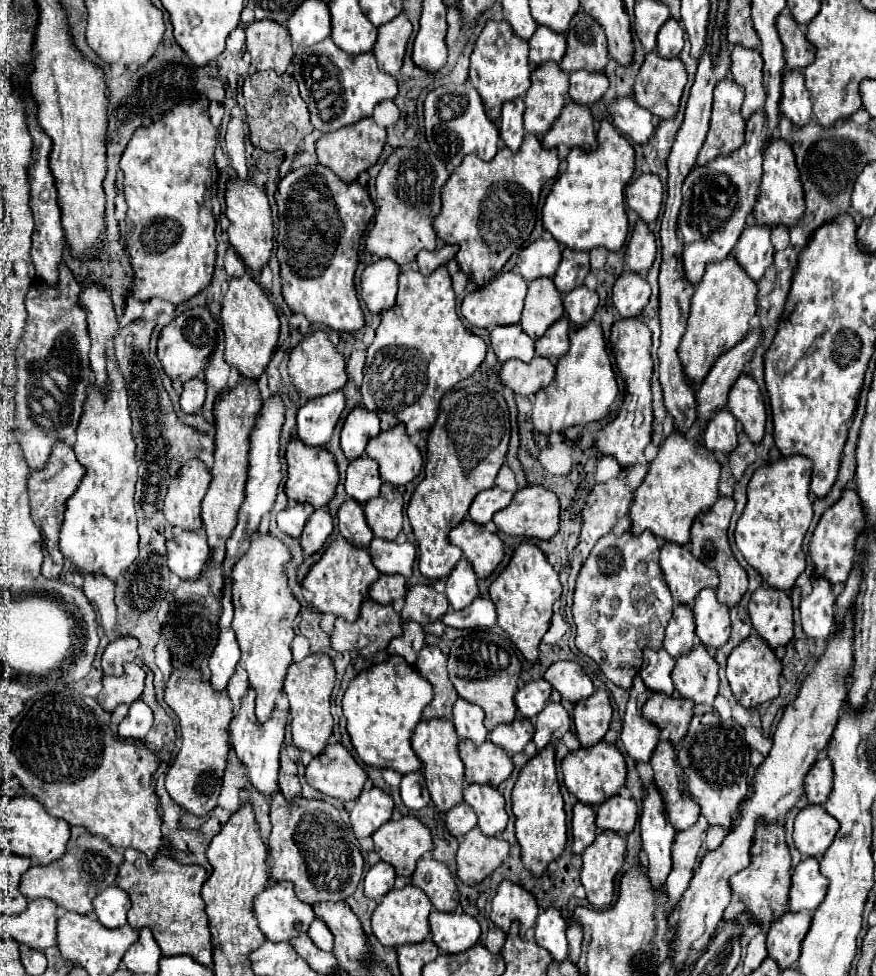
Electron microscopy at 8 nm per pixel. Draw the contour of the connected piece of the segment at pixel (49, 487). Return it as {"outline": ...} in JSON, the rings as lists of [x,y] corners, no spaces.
{"outline":[[[58,443],[52,449],[52,455],[48,459],[46,469],[42,473],[32,473],[30,479],[28,479],[28,495],[30,495],[30,507],[32,507],[32,521],[34,521],[34,525],[44,535],[42,575],[46,575],[46,577],[58,577],[60,571],[62,571],[64,557],[62,557],[62,553],[58,549],[58,529],[62,525],[62,517],[64,517],[64,509],[66,509],[66,499],[78,487],[78,481],[80,481],[82,473],[84,473],[84,469],[82,469],[80,461],[76,459],[74,451],[70,447]]]}

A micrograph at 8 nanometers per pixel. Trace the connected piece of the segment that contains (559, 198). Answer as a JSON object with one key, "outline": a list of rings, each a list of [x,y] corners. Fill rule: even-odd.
{"outline":[[[600,121],[598,127],[598,149],[582,151],[572,147],[568,155],[568,167],[554,183],[542,209],[544,227],[552,237],[568,247],[562,253],[562,263],[554,275],[554,285],[560,293],[582,285],[590,273],[588,253],[594,247],[606,247],[608,251],[620,251],[628,235],[628,219],[624,211],[624,187],[634,173],[634,149],[628,139],[616,131],[608,121]],[[578,249],[578,251],[574,251]]]}

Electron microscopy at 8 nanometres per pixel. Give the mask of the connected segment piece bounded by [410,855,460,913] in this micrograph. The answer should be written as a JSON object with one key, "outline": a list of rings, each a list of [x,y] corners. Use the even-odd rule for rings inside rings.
{"outline":[[[430,855],[418,861],[418,867],[410,877],[410,883],[420,887],[428,895],[434,909],[444,913],[452,913],[458,909],[460,893],[456,889],[454,877],[450,875],[444,863],[432,859]]]}

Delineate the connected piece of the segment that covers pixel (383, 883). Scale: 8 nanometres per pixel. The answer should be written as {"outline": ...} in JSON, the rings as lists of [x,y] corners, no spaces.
{"outline":[[[378,861],[364,879],[364,895],[368,899],[376,899],[376,897],[384,897],[392,887],[394,887],[394,867],[390,863]]]}

